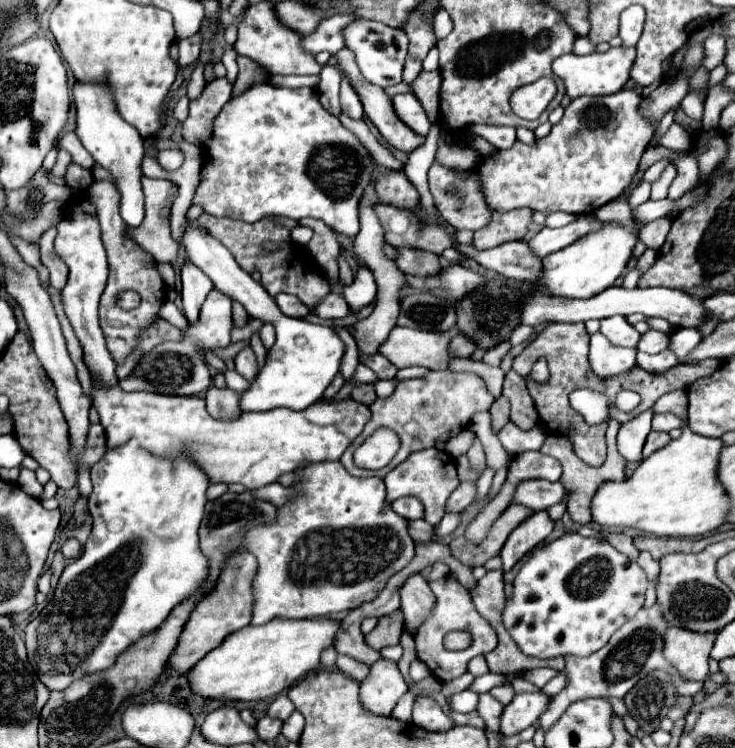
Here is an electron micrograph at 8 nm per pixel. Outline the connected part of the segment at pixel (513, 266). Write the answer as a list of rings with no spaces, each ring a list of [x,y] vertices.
[[[527,241],[503,243],[497,249],[487,249],[487,251],[479,251],[469,245],[459,245],[459,251],[507,279],[535,281],[541,275],[541,261],[529,249]]]

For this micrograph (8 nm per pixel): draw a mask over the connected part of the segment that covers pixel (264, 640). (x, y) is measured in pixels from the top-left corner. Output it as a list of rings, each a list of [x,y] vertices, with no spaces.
[[[273,619],[263,627],[247,625],[231,633],[219,647],[209,651],[189,673],[189,687],[203,699],[217,701],[263,701],[287,689],[293,681],[319,667],[319,655],[327,645],[333,645],[333,637],[339,629],[339,621],[331,619]]]

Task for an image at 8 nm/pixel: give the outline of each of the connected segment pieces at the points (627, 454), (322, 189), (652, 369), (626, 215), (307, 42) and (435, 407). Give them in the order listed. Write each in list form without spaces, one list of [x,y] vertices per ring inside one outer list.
[[[647,409],[621,425],[617,435],[617,447],[627,461],[641,461],[641,449],[651,431],[653,415],[655,415],[653,409]]]
[[[261,81],[241,93],[235,101],[229,101],[217,115],[213,123],[213,139],[205,149],[201,183],[193,203],[203,205],[211,215],[247,223],[272,215],[297,221],[305,217],[321,219],[335,232],[353,237],[359,231],[357,201],[373,173],[371,161],[371,155],[357,137],[347,131],[337,117],[321,107],[319,93],[315,89],[285,89],[275,87],[269,81]]]
[[[665,349],[657,355],[647,355],[647,353],[637,353],[637,365],[643,367],[647,373],[653,373],[653,375],[659,375],[659,373],[665,373],[667,369],[675,367],[677,365],[677,357],[673,355],[673,351]]]
[[[641,171],[635,175],[635,179],[633,179],[633,183],[623,191],[623,194],[616,199],[616,201],[611,201],[601,207],[601,209],[597,209],[595,211],[595,215],[601,219],[603,222],[617,221],[625,227],[635,227],[634,222],[631,219],[631,208],[628,205],[628,198],[631,191],[635,188],[635,185],[639,183],[639,179],[641,179]]]
[[[339,15],[331,17],[327,21],[321,21],[319,27],[301,39],[301,45],[309,53],[319,53],[319,51],[329,51],[331,55],[335,49],[343,49],[343,27],[351,23],[351,19],[357,19],[355,15]]]
[[[431,371],[429,375],[421,377],[421,379],[407,379],[407,381],[399,381],[395,391],[389,397],[377,397],[369,409],[373,411],[371,421],[369,421],[369,429],[363,429],[361,437],[369,437],[375,429],[379,429],[381,425],[393,429],[399,437],[401,437],[401,449],[397,451],[397,455],[393,457],[393,461],[379,469],[379,471],[369,471],[369,469],[359,469],[353,463],[353,449],[361,445],[361,437],[357,437],[343,453],[341,463],[345,465],[345,469],[351,475],[357,477],[385,477],[395,463],[405,461],[411,453],[419,451],[419,449],[427,449],[427,447],[435,447],[437,441],[449,441],[453,435],[461,433],[471,417],[479,411],[489,411],[493,403],[493,397],[487,393],[487,387],[483,383],[483,379],[475,373],[451,373],[451,371]]]

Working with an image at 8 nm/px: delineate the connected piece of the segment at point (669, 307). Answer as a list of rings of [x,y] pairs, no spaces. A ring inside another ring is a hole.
[[[611,285],[599,295],[591,299],[579,299],[579,301],[563,301],[559,297],[547,297],[537,293],[537,295],[531,295],[527,299],[527,305],[523,307],[523,323],[533,327],[541,323],[555,323],[555,321],[583,323],[589,319],[605,319],[613,315],[631,315],[631,313],[641,313],[645,317],[661,317],[675,327],[695,327],[699,325],[699,321],[703,321],[703,301],[687,297],[679,289],[667,289],[667,287],[625,289],[623,285]]]

